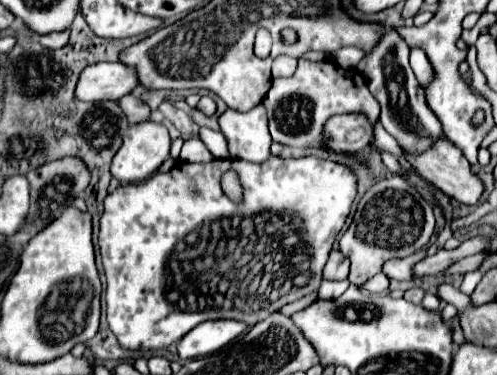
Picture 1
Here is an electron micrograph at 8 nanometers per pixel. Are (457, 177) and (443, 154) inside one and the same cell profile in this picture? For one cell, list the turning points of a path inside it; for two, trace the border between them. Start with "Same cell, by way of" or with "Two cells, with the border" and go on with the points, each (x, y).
Same cell, by way of (446, 168)

